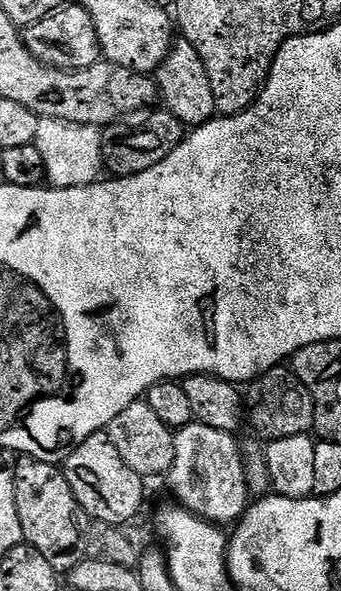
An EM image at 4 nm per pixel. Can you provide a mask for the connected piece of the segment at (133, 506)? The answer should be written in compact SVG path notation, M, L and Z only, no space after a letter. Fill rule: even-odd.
M104 431L86 438L64 460L63 468L70 488L84 514L94 522L128 526L143 507L146 482L121 458Z

